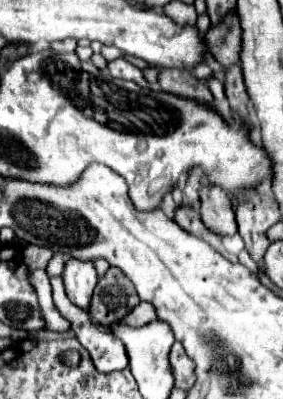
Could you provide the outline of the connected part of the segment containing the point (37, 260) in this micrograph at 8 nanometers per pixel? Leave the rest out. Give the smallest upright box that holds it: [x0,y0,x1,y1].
[22,246,54,270]

